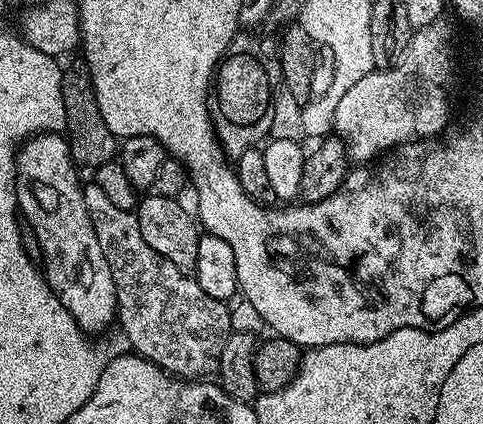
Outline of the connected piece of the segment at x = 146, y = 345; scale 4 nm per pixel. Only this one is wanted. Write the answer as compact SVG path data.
M94 180L83 186L83 199L85 208L89 208L89 220L93 220L93 232L101 244L101 252L105 252L105 260L109 260L109 272L113 272L117 326L123 329L131 345L128 347L168 374L183 380L203 380L218 375L225 340L233 333L228 303L209 296L209 292L204 292L190 273L178 270L172 262L153 252L153 248L145 244L145 236L141 236L138 213L117 208L117 204L111 203L105 192L97 188Z

